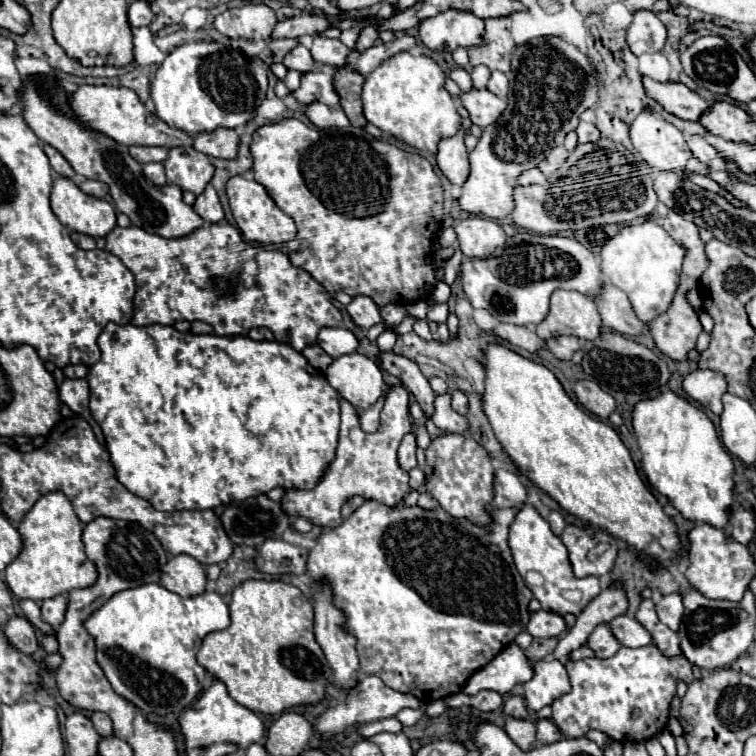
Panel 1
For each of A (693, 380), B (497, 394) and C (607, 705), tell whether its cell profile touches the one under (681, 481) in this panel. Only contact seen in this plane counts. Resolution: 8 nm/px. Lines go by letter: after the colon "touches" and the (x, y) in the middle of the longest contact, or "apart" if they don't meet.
A: touches (697, 404)
B: touches (647, 482)
C: apart

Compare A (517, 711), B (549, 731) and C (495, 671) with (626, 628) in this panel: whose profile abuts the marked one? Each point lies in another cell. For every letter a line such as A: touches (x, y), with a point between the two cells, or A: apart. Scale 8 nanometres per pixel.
A: apart
B: apart
C: apart

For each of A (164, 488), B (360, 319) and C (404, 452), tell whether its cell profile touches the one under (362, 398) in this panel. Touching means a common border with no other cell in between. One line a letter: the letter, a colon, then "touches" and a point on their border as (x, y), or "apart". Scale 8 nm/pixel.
A: touches (331, 386)
B: apart
C: apart

